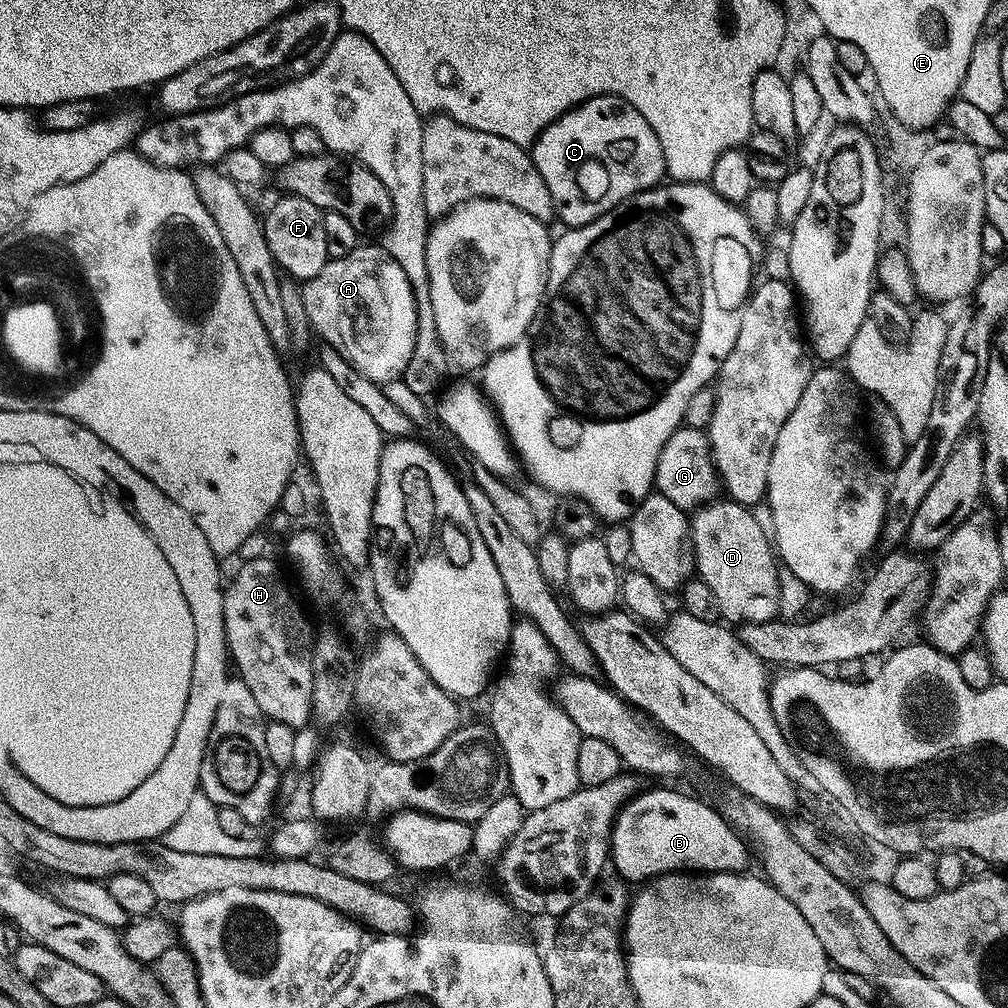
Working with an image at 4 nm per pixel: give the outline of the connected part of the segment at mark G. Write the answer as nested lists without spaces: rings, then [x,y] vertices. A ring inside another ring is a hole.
[[[684,424],[667,439],[666,445],[658,456],[654,486],[657,493],[662,494],[683,510],[697,509],[719,495],[719,476],[712,460],[711,444],[703,429]]]

